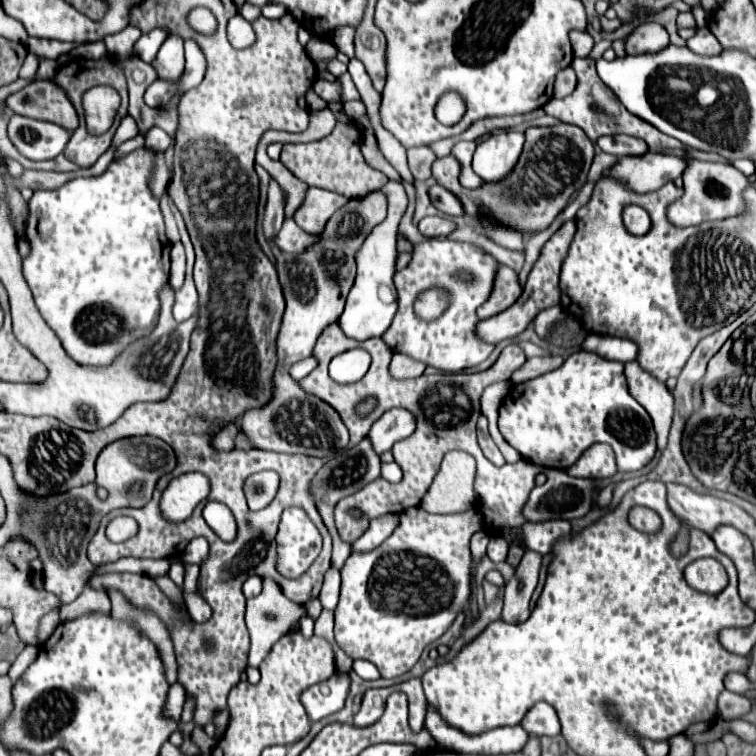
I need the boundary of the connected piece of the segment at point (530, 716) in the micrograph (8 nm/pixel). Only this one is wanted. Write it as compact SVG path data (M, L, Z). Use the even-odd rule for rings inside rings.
M536 703L520 721L528 735L560 735L560 721L548 703Z

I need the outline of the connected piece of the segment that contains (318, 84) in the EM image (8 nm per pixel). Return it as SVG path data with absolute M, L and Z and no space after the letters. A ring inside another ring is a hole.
M318 78L314 81L314 91L316 91L326 103L342 101L342 87L340 87L340 81L338 81L338 79L336 79L334 83L328 83L327 80Z

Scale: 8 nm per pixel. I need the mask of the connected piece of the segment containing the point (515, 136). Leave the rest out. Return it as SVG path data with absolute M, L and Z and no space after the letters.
M506 131L492 135L488 141L480 143L474 151L472 169L484 181L500 181L506 177L520 157L524 145L524 133Z

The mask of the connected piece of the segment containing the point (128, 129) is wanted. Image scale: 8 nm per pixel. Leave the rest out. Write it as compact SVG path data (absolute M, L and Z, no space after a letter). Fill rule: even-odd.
M126 115L126 117L122 119L120 127L116 129L116 135L114 135L114 139L112 139L110 149L118 149L124 141L128 141L128 139L132 139L132 137L136 137L136 135L138 135L138 125L136 125L136 121L134 121L130 115Z

